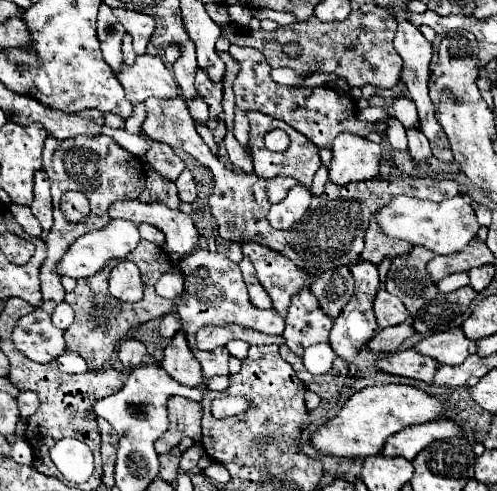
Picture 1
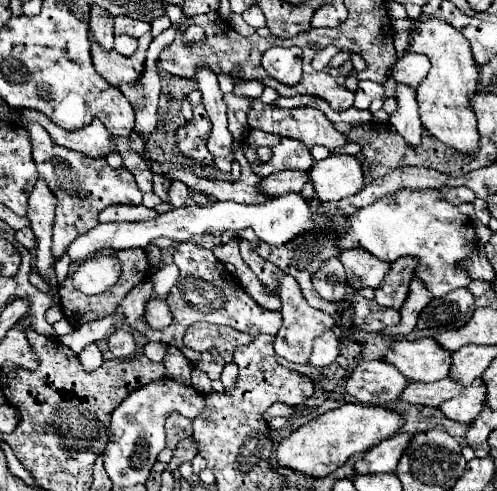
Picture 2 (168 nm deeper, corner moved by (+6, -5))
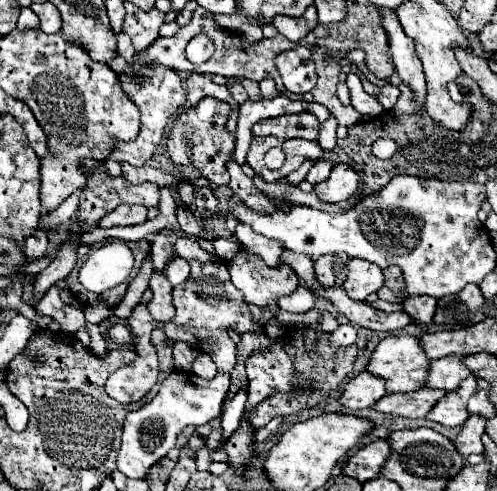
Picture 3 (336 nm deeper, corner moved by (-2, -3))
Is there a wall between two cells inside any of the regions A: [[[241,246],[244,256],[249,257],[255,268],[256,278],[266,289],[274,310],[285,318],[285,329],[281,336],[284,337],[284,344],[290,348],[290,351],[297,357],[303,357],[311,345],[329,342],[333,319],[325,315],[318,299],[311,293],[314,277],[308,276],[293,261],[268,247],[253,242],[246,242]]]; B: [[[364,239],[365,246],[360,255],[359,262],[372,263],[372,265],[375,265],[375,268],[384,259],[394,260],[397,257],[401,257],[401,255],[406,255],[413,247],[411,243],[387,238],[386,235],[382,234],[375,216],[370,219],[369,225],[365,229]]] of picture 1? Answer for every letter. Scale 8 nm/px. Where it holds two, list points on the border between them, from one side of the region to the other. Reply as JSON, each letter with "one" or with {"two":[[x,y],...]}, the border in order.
{"A":{"two":[[310,286],[305,285],[290,299],[285,318]]},"B":"one"}

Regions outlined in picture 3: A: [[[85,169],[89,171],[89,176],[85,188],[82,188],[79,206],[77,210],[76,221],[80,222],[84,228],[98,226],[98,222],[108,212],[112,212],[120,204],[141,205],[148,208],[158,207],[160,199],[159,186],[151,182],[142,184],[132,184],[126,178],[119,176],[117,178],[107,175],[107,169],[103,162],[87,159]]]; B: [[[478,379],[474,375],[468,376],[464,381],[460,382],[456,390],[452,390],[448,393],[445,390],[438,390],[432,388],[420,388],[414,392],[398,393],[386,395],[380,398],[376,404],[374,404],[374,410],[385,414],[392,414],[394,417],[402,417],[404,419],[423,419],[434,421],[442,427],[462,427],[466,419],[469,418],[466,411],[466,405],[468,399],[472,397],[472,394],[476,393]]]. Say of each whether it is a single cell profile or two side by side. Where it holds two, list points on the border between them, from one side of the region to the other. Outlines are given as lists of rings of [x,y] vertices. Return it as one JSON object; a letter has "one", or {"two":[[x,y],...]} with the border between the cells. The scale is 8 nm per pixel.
{"A":"one","B":{"two":[[447,393],[427,412],[425,417]]}}

